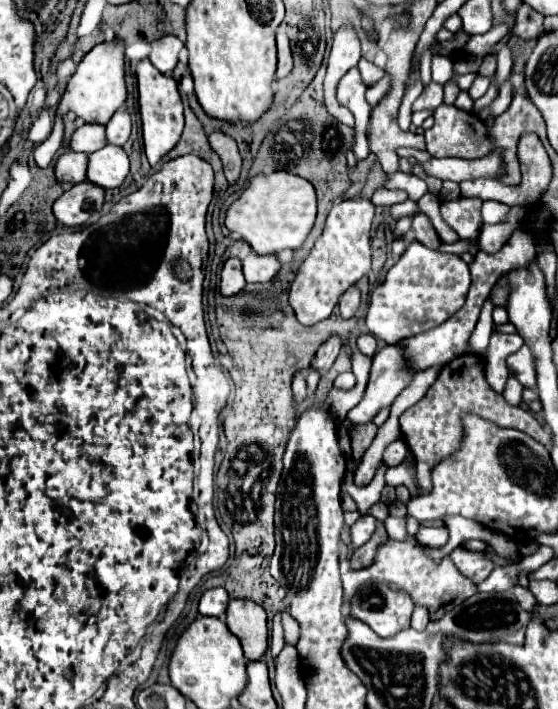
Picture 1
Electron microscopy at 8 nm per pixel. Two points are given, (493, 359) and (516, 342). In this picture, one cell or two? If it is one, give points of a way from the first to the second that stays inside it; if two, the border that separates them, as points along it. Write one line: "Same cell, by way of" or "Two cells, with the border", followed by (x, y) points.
Same cell, by way of (512, 347)

